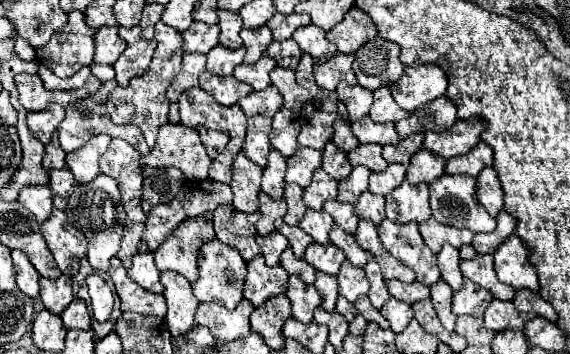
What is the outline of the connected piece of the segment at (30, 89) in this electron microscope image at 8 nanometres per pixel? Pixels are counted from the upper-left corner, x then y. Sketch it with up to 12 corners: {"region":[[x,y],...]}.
{"region":[[16,74],[20,104],[40,112],[48,104],[76,108],[102,82],[90,76],[78,90],[48,90],[40,76]]}

